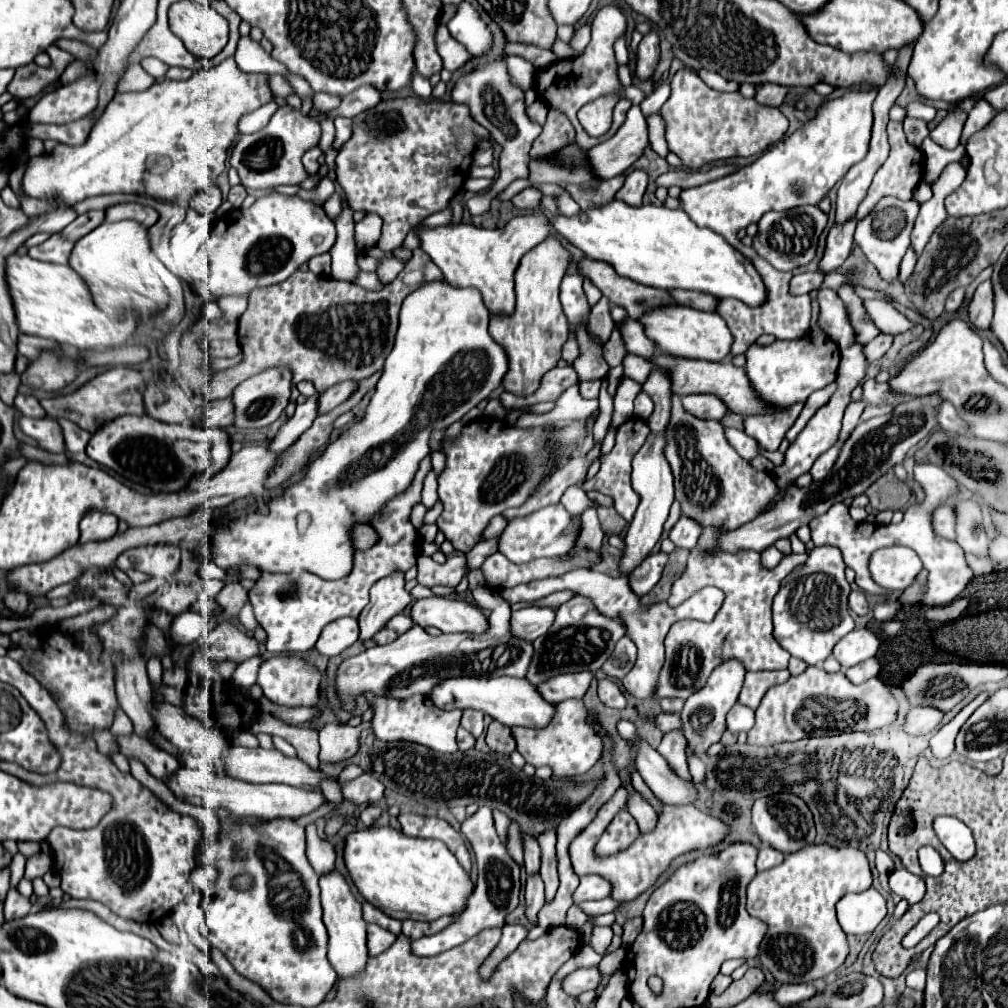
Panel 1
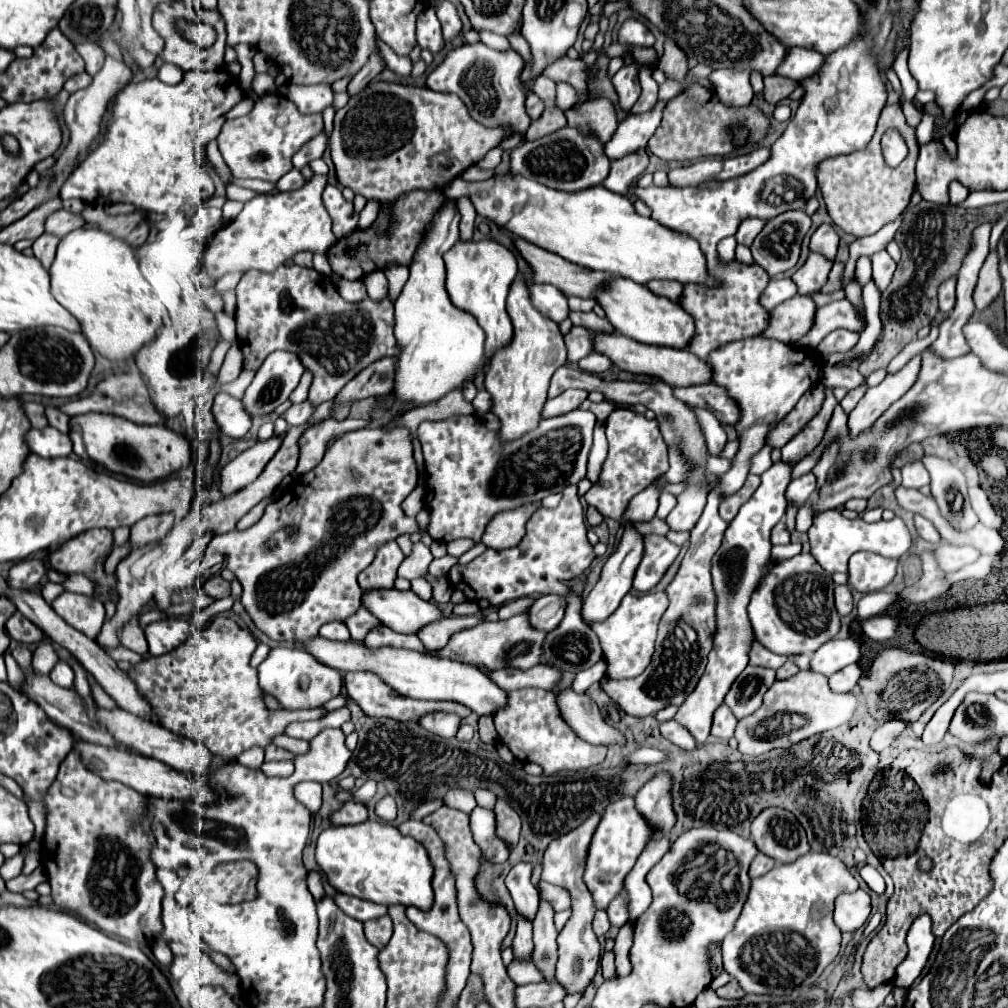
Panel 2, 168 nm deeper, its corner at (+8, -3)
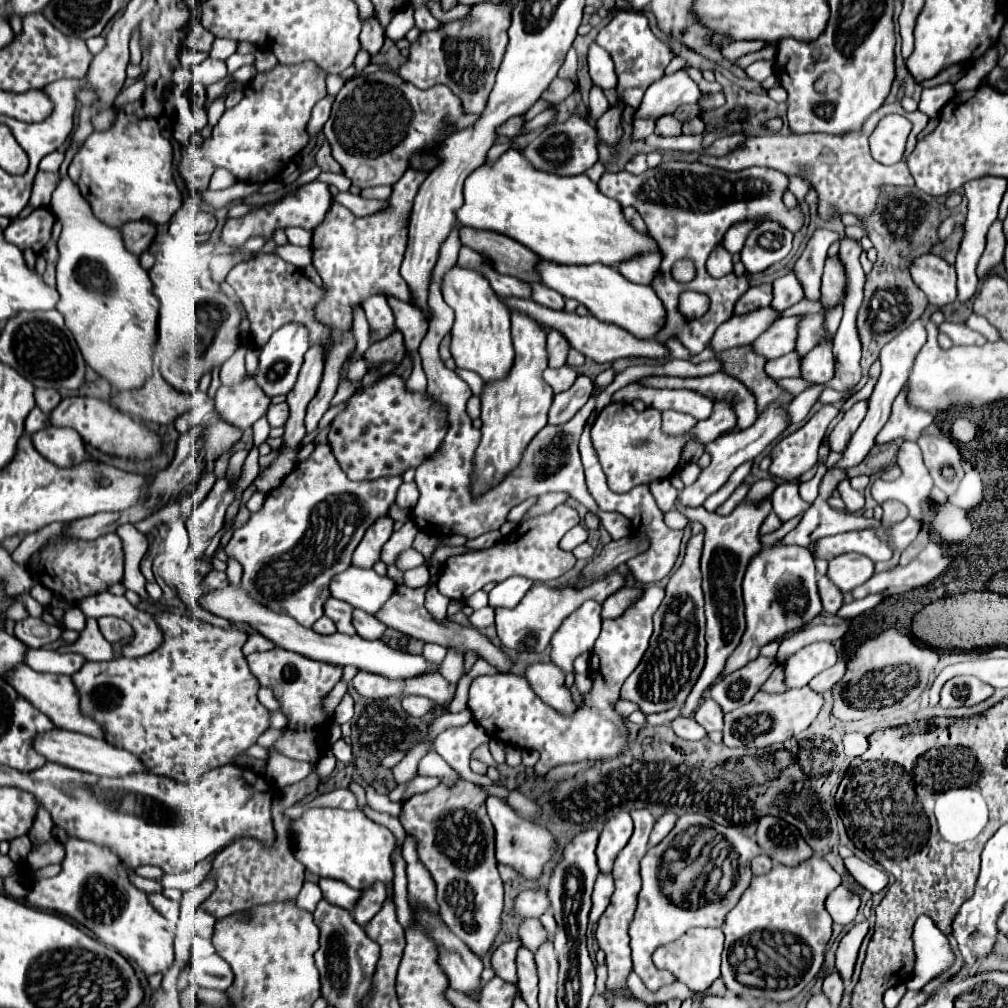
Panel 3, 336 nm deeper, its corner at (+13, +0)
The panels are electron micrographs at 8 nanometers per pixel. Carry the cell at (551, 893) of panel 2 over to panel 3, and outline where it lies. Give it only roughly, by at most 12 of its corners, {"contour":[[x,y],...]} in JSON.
{"contour":[[522,891],[512,905],[520,919],[540,917],[548,909],[546,891]]}

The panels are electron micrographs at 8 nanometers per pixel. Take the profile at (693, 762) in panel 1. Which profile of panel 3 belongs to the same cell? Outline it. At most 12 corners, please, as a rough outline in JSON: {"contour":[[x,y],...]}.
{"contour":[[676,717],[670,727],[686,741],[706,737],[694,719]]}

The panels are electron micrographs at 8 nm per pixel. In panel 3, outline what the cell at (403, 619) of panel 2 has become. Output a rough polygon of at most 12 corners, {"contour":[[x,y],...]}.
{"contour":[[350,565],[330,581],[330,595],[374,615],[396,585]]}

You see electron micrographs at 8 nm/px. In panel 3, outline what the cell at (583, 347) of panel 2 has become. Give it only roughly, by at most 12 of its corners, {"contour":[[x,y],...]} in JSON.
{"contour":[[562,333],[546,335],[548,367],[562,367],[568,355],[568,341]]}

